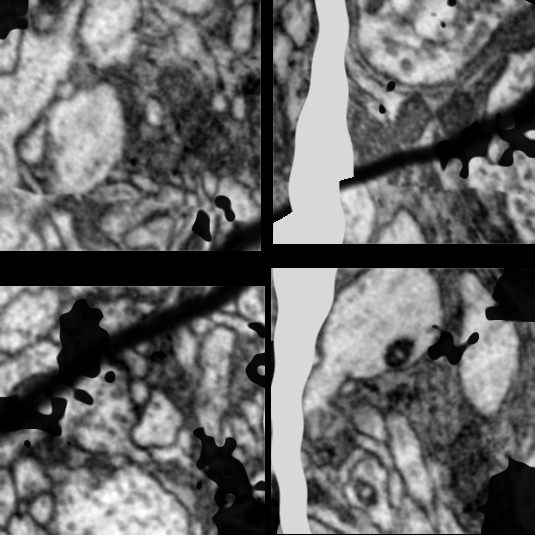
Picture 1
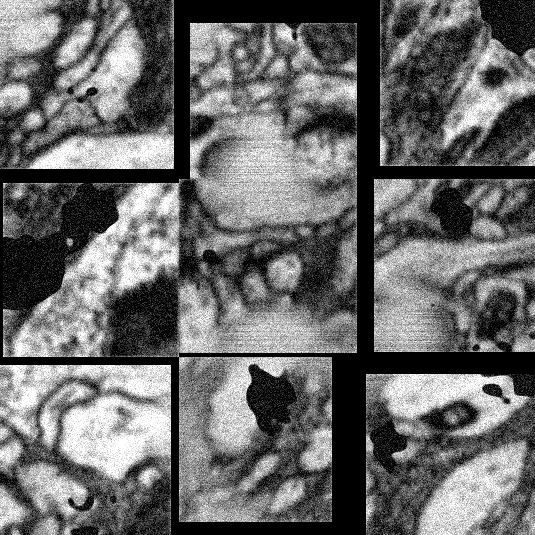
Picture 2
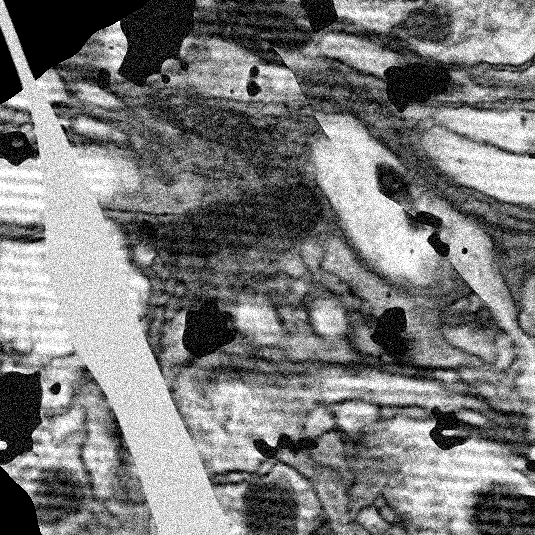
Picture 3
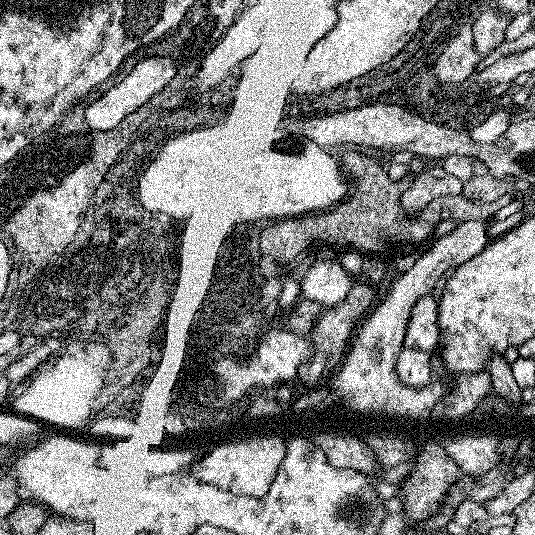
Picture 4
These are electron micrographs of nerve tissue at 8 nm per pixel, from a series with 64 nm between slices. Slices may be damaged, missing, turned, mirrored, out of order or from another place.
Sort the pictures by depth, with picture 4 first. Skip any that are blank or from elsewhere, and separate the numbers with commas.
4, 3, 2, 1

